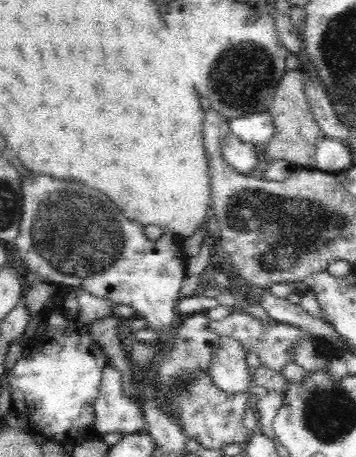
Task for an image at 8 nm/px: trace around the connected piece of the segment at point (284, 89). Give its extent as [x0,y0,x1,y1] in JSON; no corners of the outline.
[263,69,325,169]

